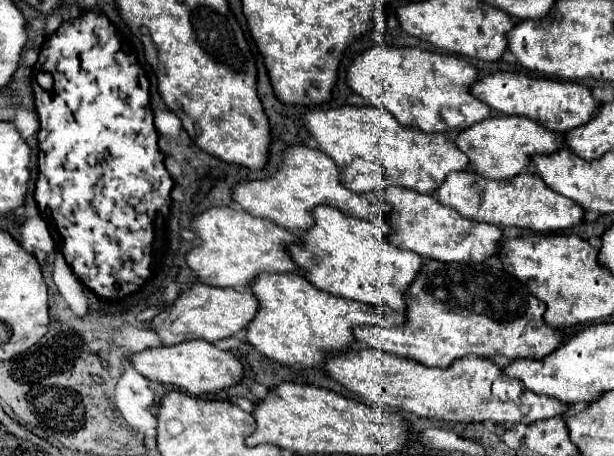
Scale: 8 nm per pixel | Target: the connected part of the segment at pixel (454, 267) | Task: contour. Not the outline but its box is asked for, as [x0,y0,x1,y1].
[354,261,564,367]

